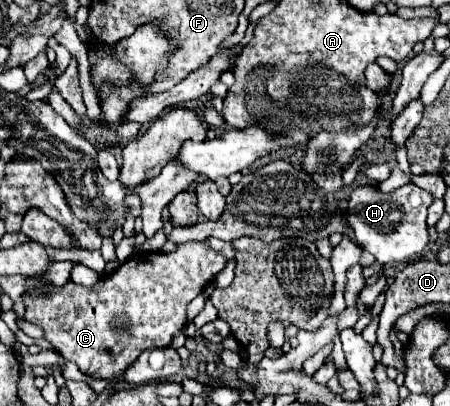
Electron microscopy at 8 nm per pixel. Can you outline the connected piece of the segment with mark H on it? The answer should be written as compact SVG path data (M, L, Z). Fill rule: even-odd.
M408 183L390 193L376 191L372 187L358 187L352 193L352 229L364 251L370 251L378 263L402 263L406 259L422 255L430 243L426 215L434 201L432 193Z

